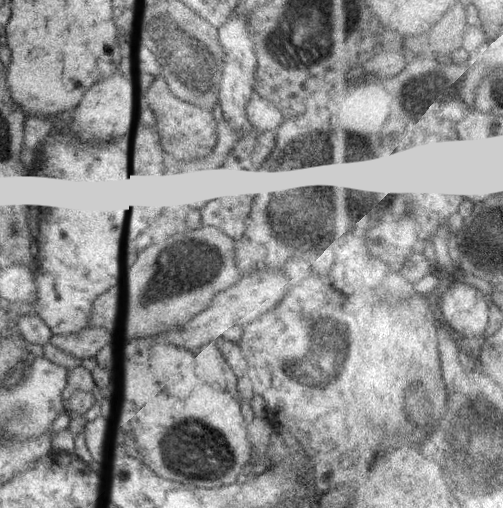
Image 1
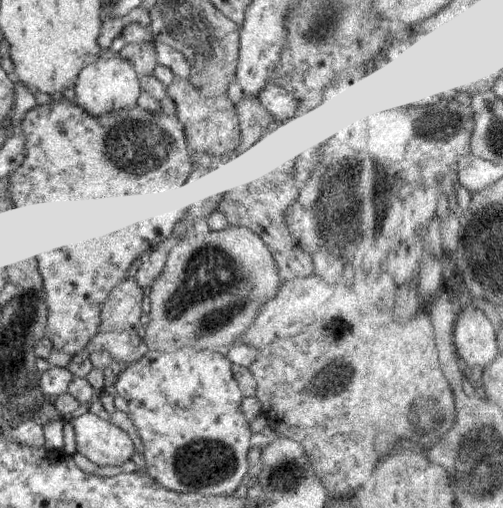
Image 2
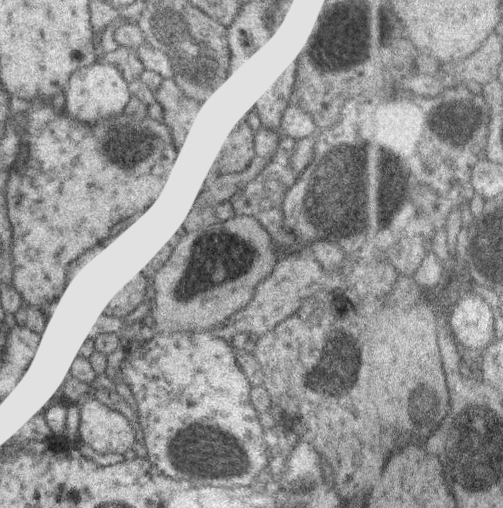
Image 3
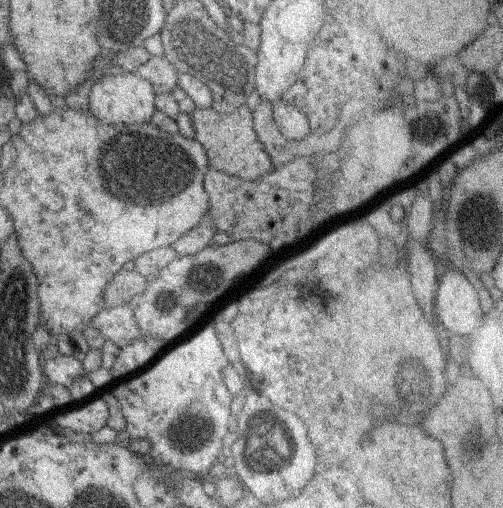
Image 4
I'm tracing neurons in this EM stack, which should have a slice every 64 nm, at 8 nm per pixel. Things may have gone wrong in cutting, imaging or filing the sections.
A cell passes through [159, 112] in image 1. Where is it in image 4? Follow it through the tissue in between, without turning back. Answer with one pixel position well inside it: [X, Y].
[231, 144]

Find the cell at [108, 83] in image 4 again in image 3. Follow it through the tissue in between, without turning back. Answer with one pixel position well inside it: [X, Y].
[98, 93]

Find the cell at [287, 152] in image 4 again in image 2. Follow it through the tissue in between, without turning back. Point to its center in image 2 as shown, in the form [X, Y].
[254, 119]

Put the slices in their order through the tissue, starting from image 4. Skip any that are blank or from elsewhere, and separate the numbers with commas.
4, 2, 3, 1

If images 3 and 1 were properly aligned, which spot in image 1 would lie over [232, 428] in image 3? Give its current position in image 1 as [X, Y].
[219, 426]

